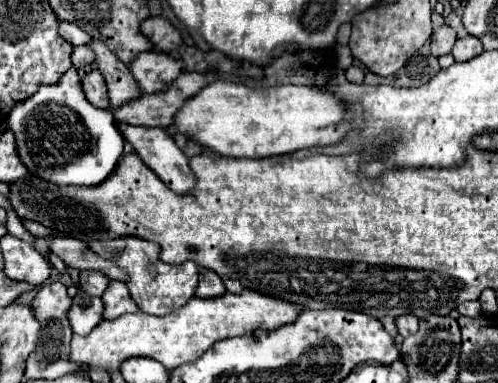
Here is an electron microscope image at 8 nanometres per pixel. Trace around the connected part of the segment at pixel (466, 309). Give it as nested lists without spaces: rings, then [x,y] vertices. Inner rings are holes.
[[[479,300],[466,301],[458,306],[458,311],[461,315],[468,317],[476,317],[477,315],[482,315],[481,305]]]

